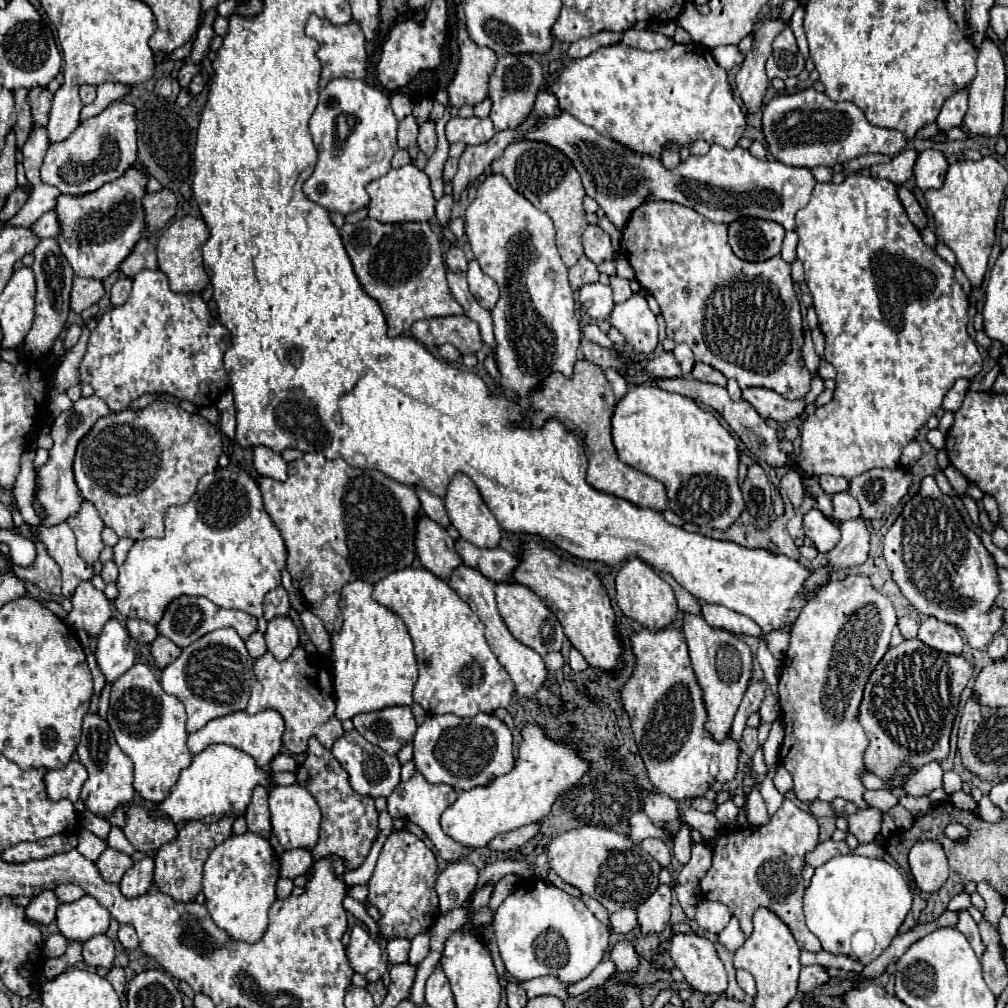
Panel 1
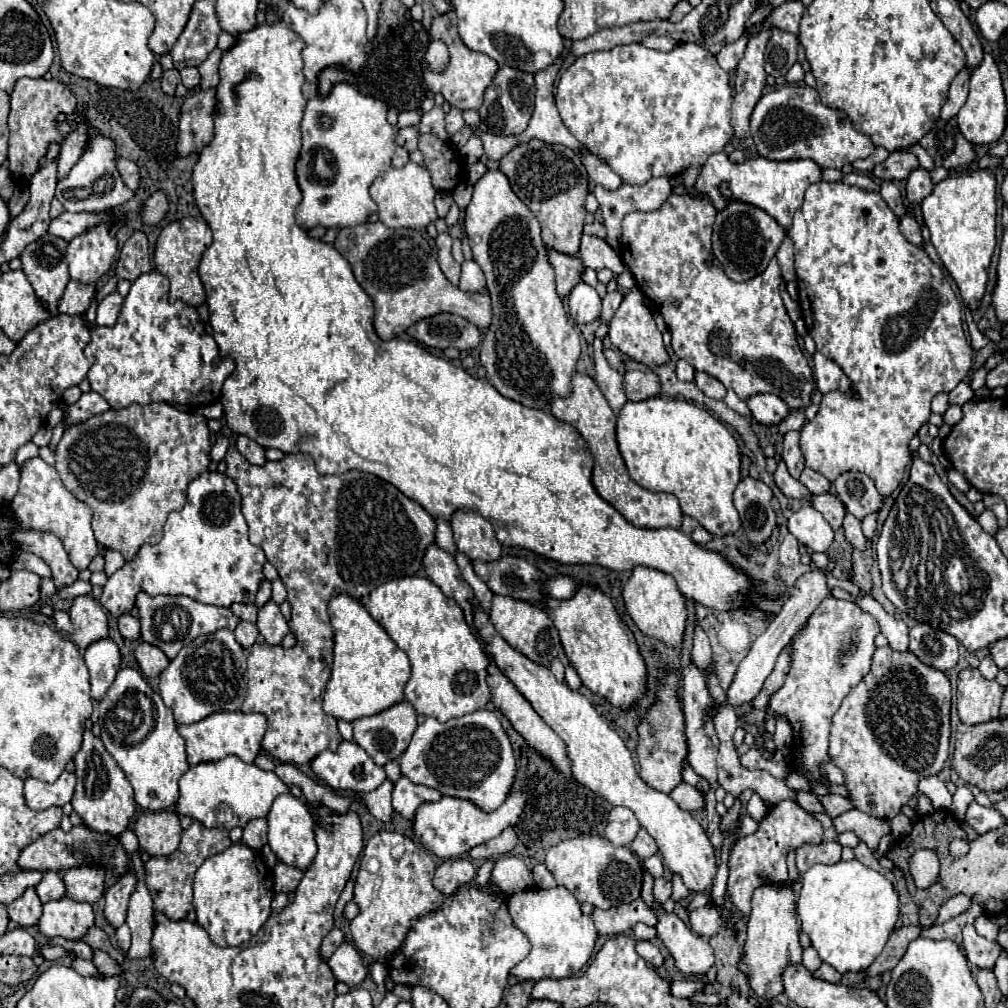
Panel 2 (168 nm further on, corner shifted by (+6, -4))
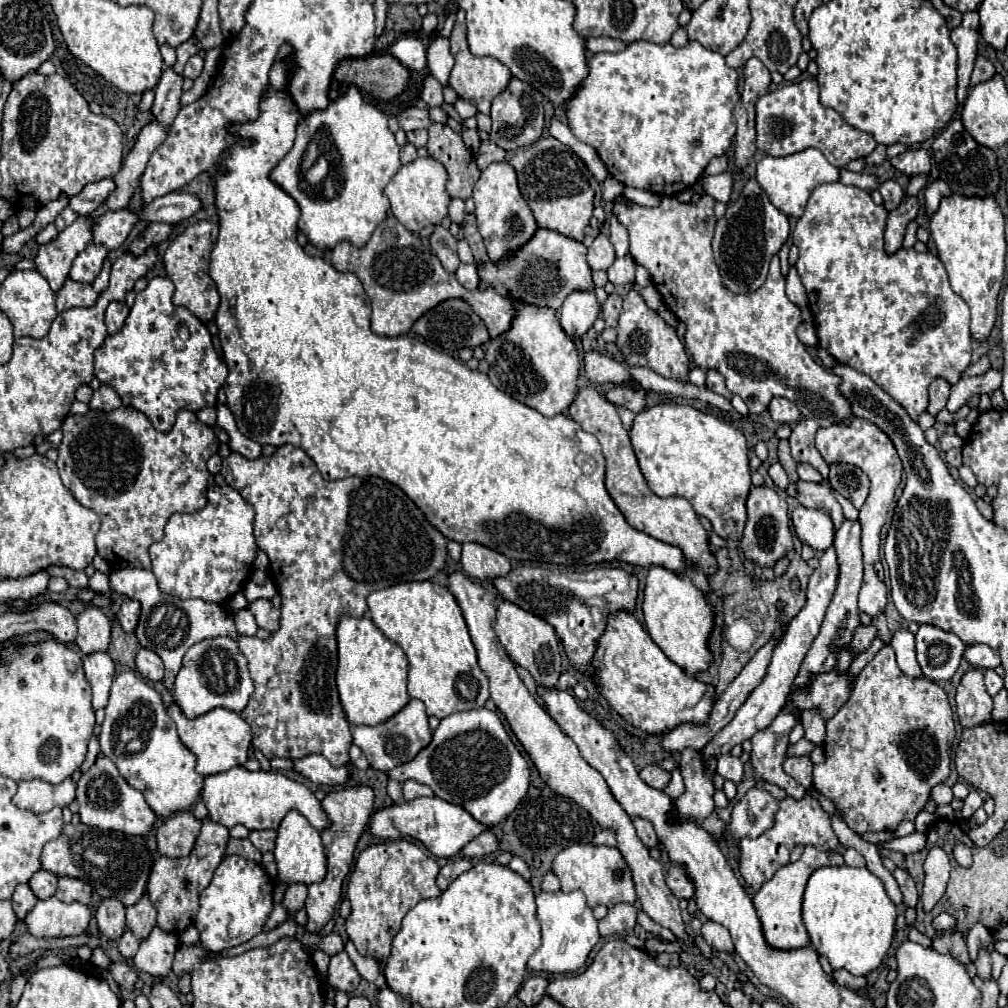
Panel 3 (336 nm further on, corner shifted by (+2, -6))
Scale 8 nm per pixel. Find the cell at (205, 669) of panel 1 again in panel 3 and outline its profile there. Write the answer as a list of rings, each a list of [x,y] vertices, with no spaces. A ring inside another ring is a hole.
[[[231,637],[205,639],[187,649],[183,657],[183,667],[175,679],[173,703],[181,707],[185,717],[201,717],[215,707],[225,707],[241,713],[253,693],[253,681],[249,679],[249,669],[245,655],[237,649],[237,641]]]

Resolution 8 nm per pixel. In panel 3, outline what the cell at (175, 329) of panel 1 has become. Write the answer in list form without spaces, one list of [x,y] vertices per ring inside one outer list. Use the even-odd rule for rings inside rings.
[[[153,277],[147,287],[137,293],[125,325],[115,335],[107,335],[103,345],[95,351],[95,377],[117,391],[123,405],[131,405],[143,411],[159,431],[169,431],[175,423],[179,409],[199,411],[217,405],[217,393],[229,373],[223,357],[215,351],[211,335],[201,319],[197,319],[187,307],[175,307],[171,303],[173,283],[167,277]]]

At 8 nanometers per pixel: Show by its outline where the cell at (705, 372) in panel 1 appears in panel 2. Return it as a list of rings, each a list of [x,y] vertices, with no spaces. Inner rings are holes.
[[[695,373],[695,385],[711,399],[725,399],[725,385],[707,373]]]

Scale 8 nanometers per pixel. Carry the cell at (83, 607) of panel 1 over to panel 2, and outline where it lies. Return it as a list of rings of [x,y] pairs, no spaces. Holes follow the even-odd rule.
[[[81,595],[71,605],[71,639],[79,649],[89,647],[91,643],[107,637],[107,613],[97,599],[91,595]]]

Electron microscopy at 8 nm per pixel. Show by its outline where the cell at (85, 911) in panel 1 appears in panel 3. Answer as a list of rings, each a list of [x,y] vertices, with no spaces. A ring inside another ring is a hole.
[[[57,897],[37,901],[25,923],[35,937],[69,937],[85,933],[91,911],[83,903],[63,903]]]

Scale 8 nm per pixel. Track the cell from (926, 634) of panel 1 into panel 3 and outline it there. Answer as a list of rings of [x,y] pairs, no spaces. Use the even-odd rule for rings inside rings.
[[[921,625],[917,635],[917,663],[931,681],[951,679],[963,659],[967,645],[953,633],[933,625]]]

